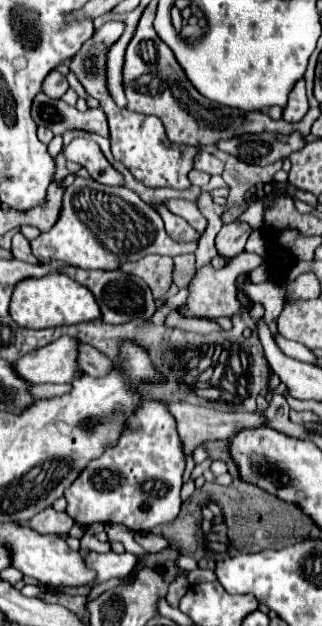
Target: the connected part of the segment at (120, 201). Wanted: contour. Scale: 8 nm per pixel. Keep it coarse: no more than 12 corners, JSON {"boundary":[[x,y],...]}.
{"boundary":[[76,178],[40,262],[118,270],[178,256],[160,214],[124,186]]}

